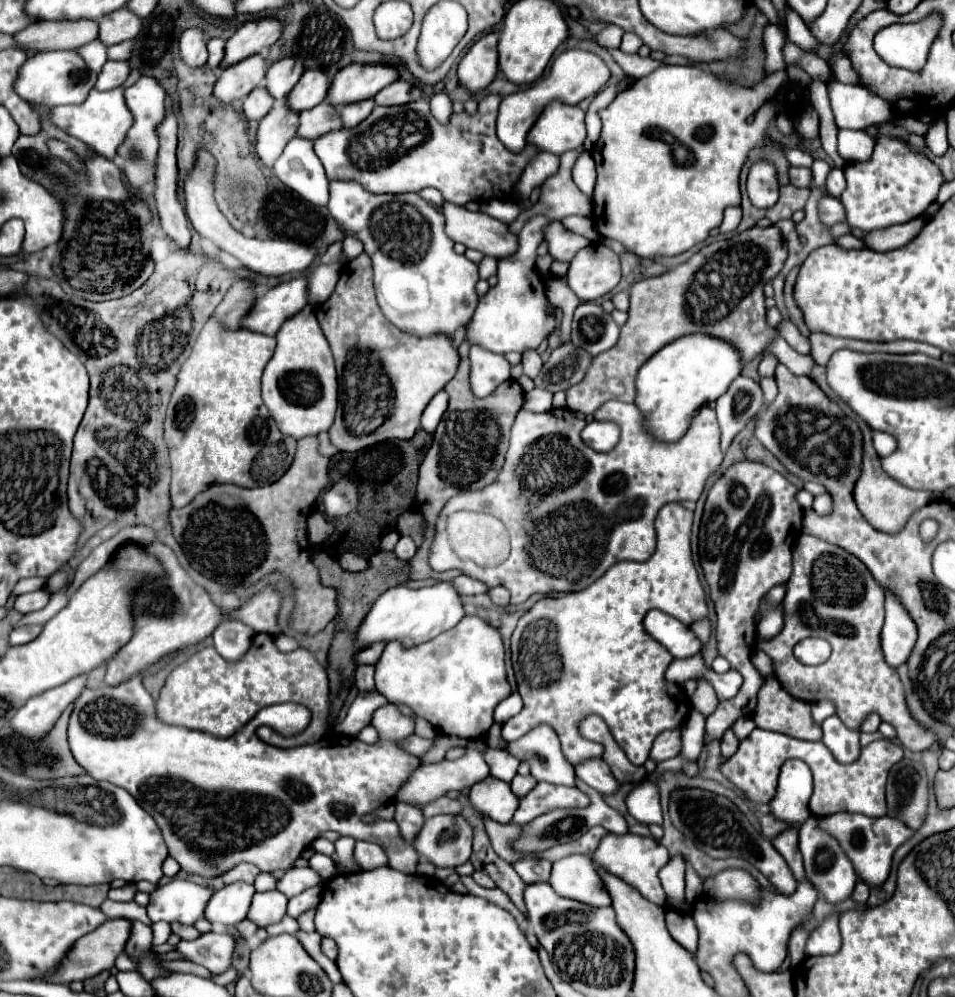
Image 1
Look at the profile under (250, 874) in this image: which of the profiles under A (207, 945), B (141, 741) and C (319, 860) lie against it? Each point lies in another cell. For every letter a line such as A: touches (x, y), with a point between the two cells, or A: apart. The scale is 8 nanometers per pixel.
A: apart
B: touches (234, 866)
C: apart

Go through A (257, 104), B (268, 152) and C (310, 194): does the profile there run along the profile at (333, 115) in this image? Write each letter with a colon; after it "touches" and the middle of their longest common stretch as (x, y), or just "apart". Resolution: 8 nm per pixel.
A: apart
B: touches (299, 122)
C: touches (304, 136)

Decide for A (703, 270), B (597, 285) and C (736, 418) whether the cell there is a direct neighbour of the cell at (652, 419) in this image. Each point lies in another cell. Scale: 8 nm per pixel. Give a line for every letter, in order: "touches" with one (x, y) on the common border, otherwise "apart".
A: touches (678, 338)
B: apart
C: touches (727, 387)

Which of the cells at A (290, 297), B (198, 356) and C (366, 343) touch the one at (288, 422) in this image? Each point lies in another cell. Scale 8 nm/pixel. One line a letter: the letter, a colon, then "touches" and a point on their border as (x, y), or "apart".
A: touches (291, 316)
B: touches (260, 389)
C: touches (334, 365)

